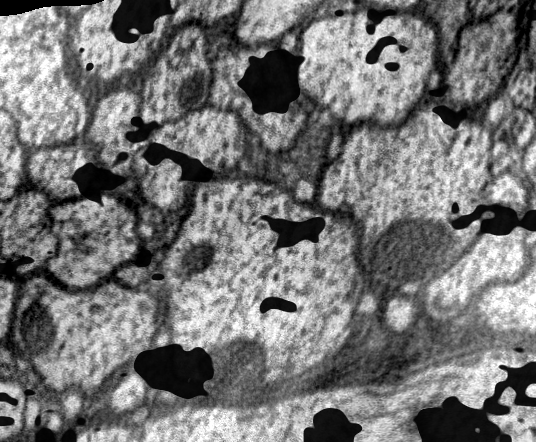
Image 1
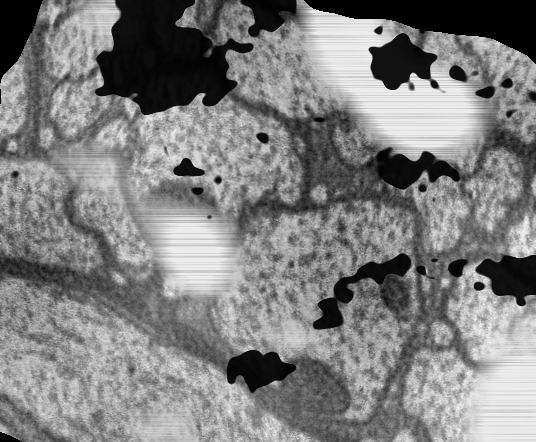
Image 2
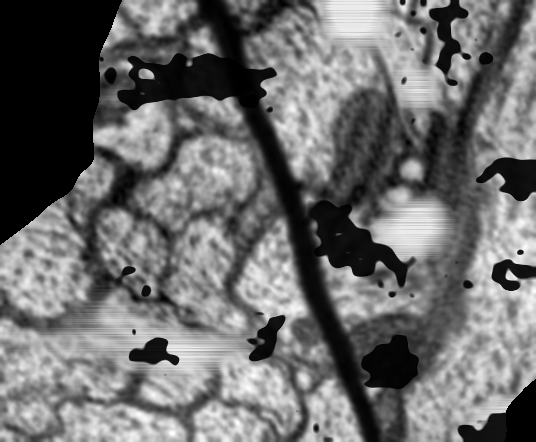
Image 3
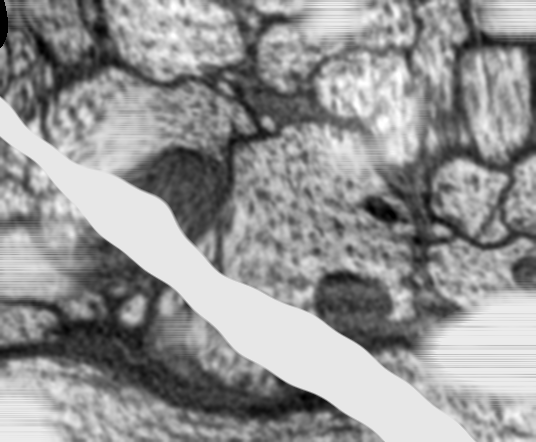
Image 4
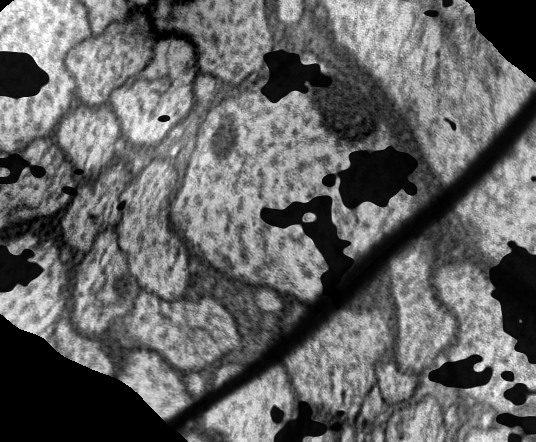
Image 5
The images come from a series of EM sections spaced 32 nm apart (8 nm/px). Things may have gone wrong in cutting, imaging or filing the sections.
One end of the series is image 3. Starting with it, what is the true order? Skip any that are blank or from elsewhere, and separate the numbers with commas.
3, 4, 5, 1, 2

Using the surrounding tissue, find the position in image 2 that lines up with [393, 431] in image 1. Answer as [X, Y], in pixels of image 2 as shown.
[146, 384]

